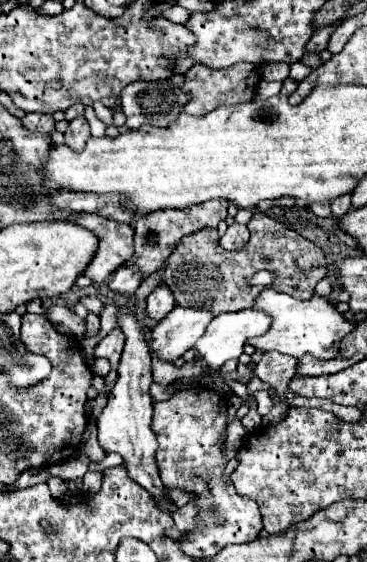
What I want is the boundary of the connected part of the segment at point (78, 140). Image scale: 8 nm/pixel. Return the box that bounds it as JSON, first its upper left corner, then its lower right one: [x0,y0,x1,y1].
[65,117,91,153]

